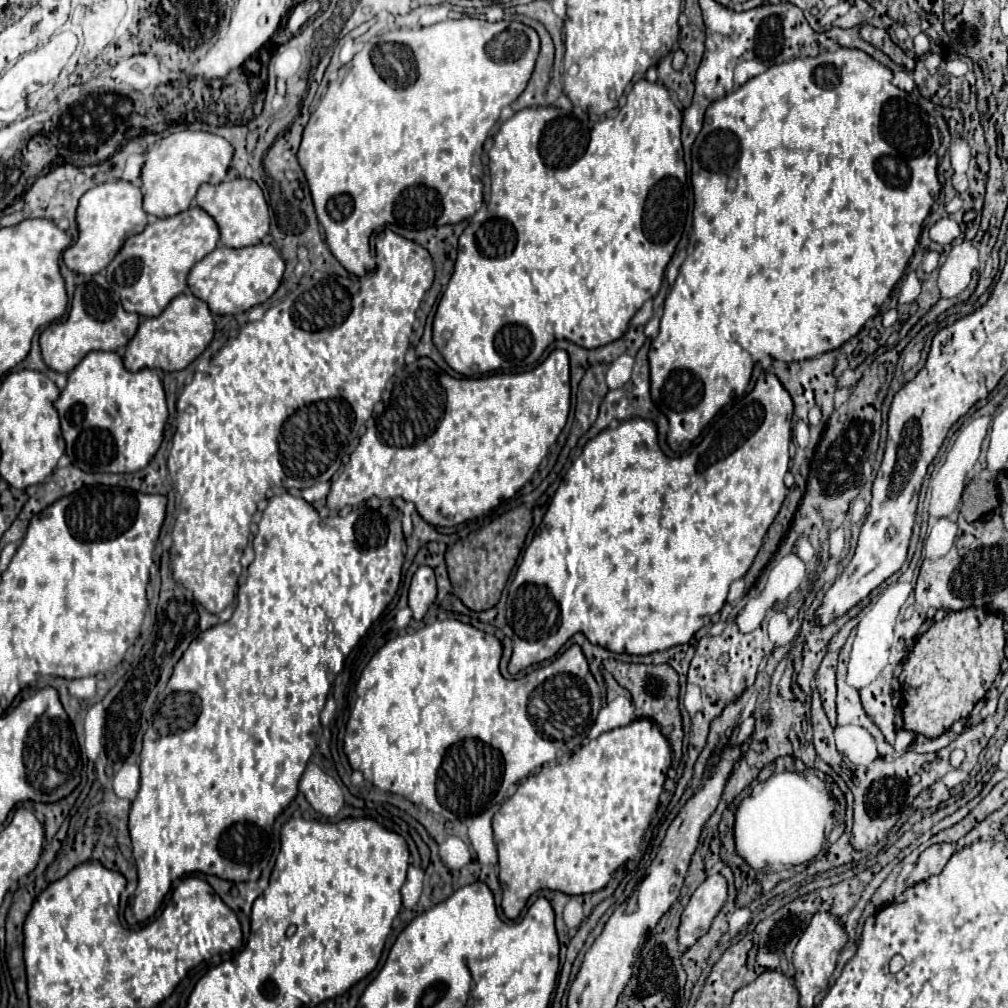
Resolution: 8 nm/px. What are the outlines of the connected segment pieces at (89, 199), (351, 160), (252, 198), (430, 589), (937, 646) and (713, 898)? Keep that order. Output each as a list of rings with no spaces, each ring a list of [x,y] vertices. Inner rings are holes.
[[[108,181],[96,185],[82,195],[76,221],[80,235],[78,241],[64,251],[64,263],[76,273],[96,275],[106,269],[130,235],[142,233],[142,229],[148,225],[148,213],[142,205],[142,189],[128,181]]]
[[[460,17],[460,19],[442,21],[438,25],[422,27],[416,31],[412,31],[412,29],[388,31],[382,37],[376,37],[376,41],[366,43],[364,49],[360,53],[356,53],[354,59],[338,71],[338,79],[328,85],[326,95],[322,97],[320,105],[316,107],[316,111],[312,113],[312,117],[304,129],[302,145],[298,150],[298,161],[304,169],[318,221],[324,227],[326,243],[328,243],[332,255],[340,261],[340,265],[346,271],[350,271],[358,277],[364,277],[366,273],[370,273],[376,267],[370,252],[370,237],[374,233],[374,229],[380,225],[400,223],[402,227],[406,227],[410,231],[428,229],[428,227],[438,227],[438,225],[448,225],[448,223],[460,223],[460,221],[472,217],[482,207],[482,187],[484,185],[478,179],[478,173],[482,169],[476,169],[476,167],[482,167],[480,165],[482,145],[484,145],[490,129],[494,127],[494,123],[500,119],[500,111],[506,105],[512,105],[524,93],[524,89],[532,77],[538,51],[540,51],[538,35],[532,27],[528,27],[524,23],[516,23],[516,21],[490,23],[490,21],[482,21],[482,19]]]
[[[238,177],[234,181],[224,181],[220,185],[204,183],[198,189],[196,205],[214,217],[214,221],[218,223],[218,229],[220,229],[220,241],[226,247],[234,247],[234,249],[250,247],[250,245],[260,243],[262,237],[268,233],[268,227],[270,227],[268,205],[262,195],[262,189],[252,179]]]
[[[420,567],[410,583],[410,593],[408,593],[408,605],[414,613],[414,619],[420,621],[428,607],[436,599],[436,577],[430,567]]]
[[[968,607],[948,613],[916,641],[900,675],[904,695],[904,729],[934,739],[948,731],[958,719],[972,713],[976,701],[986,695],[1000,673],[1006,645],[1002,625],[1002,615]]]
[[[710,875],[694,891],[680,919],[678,941],[682,947],[694,945],[698,937],[708,933],[714,917],[720,913],[726,899],[728,899],[728,883],[722,875]]]

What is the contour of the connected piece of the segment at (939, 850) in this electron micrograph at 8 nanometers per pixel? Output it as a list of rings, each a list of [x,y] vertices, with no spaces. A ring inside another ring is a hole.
[[[936,843],[932,847],[928,847],[916,861],[916,867],[914,867],[914,873],[908,877],[908,885],[914,885],[914,883],[920,883],[924,879],[928,879],[930,875],[938,875],[944,865],[948,863],[948,859],[954,855],[956,847],[954,843]]]

